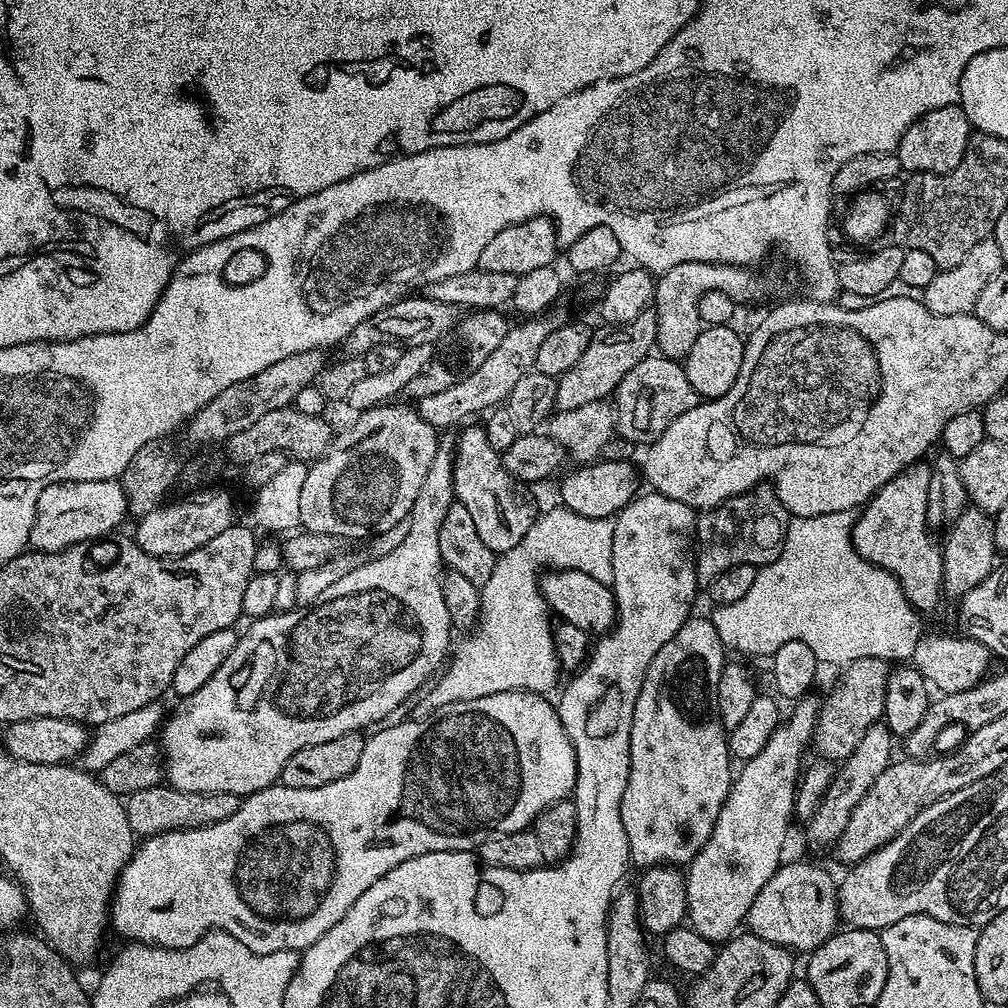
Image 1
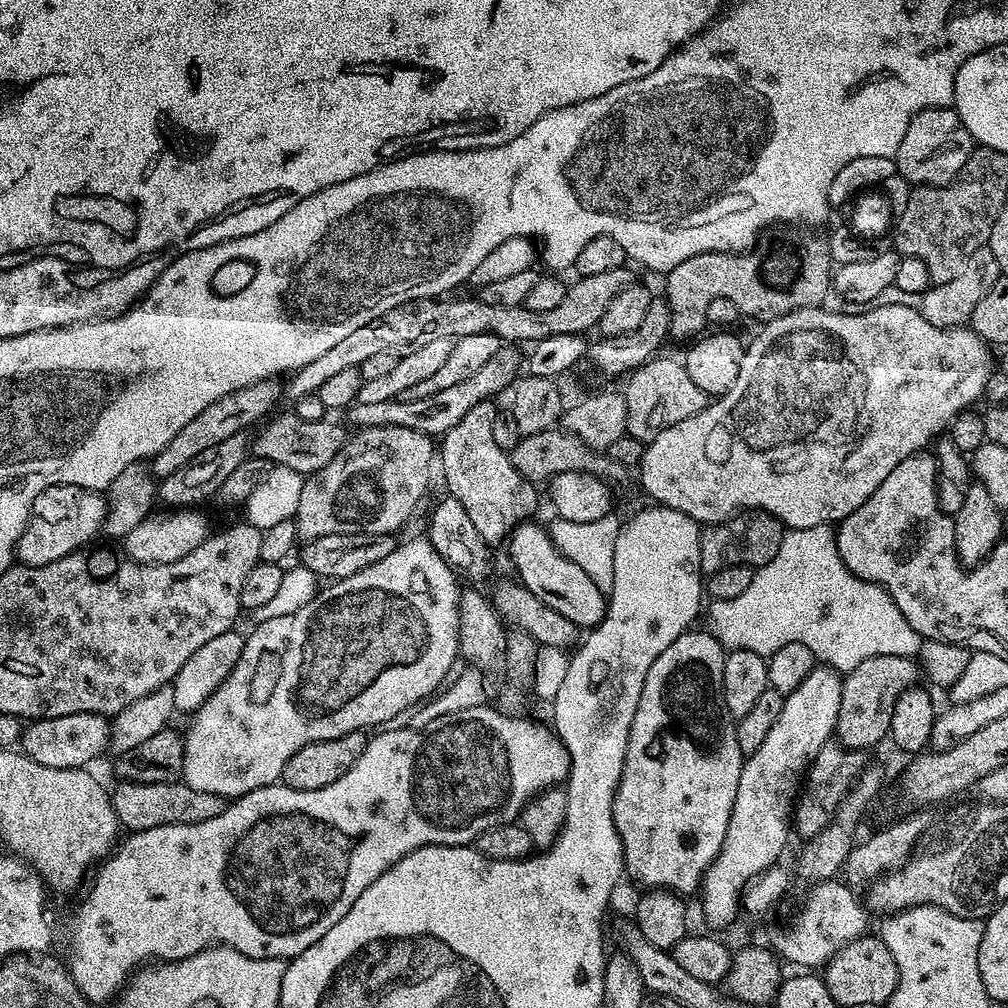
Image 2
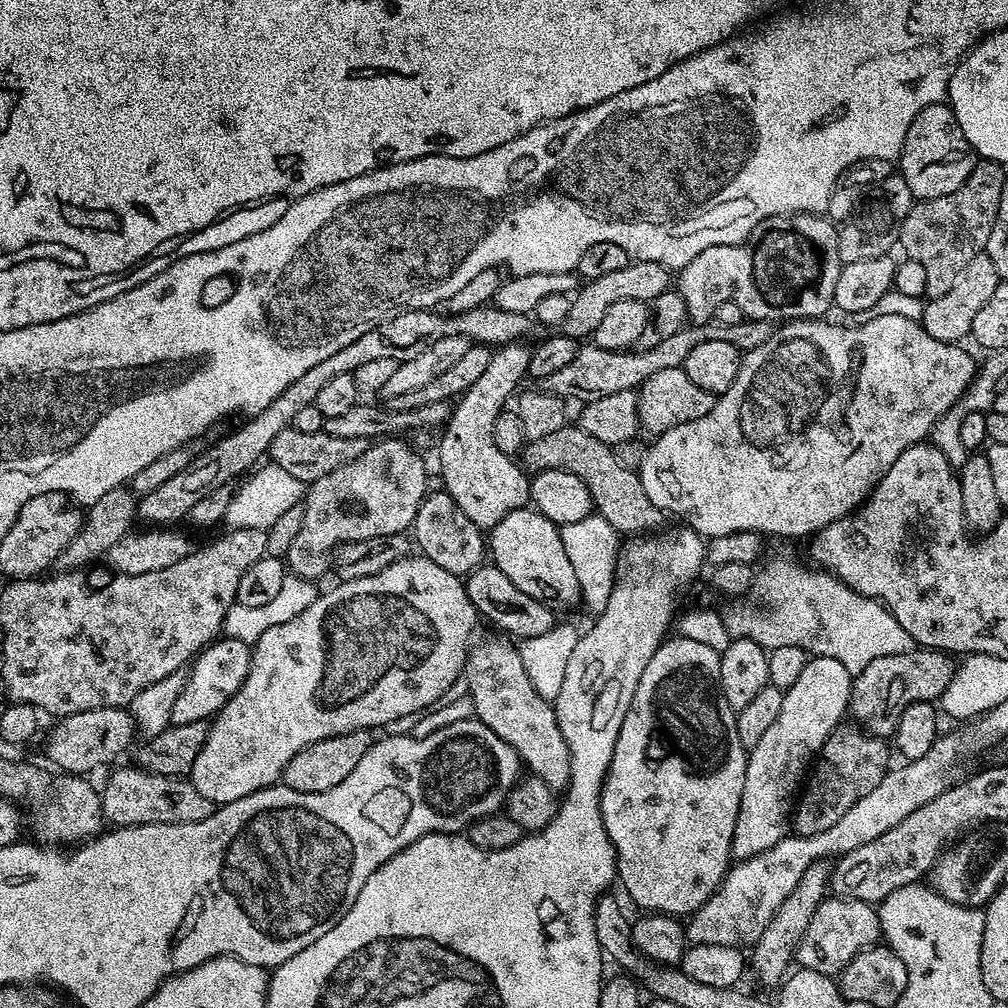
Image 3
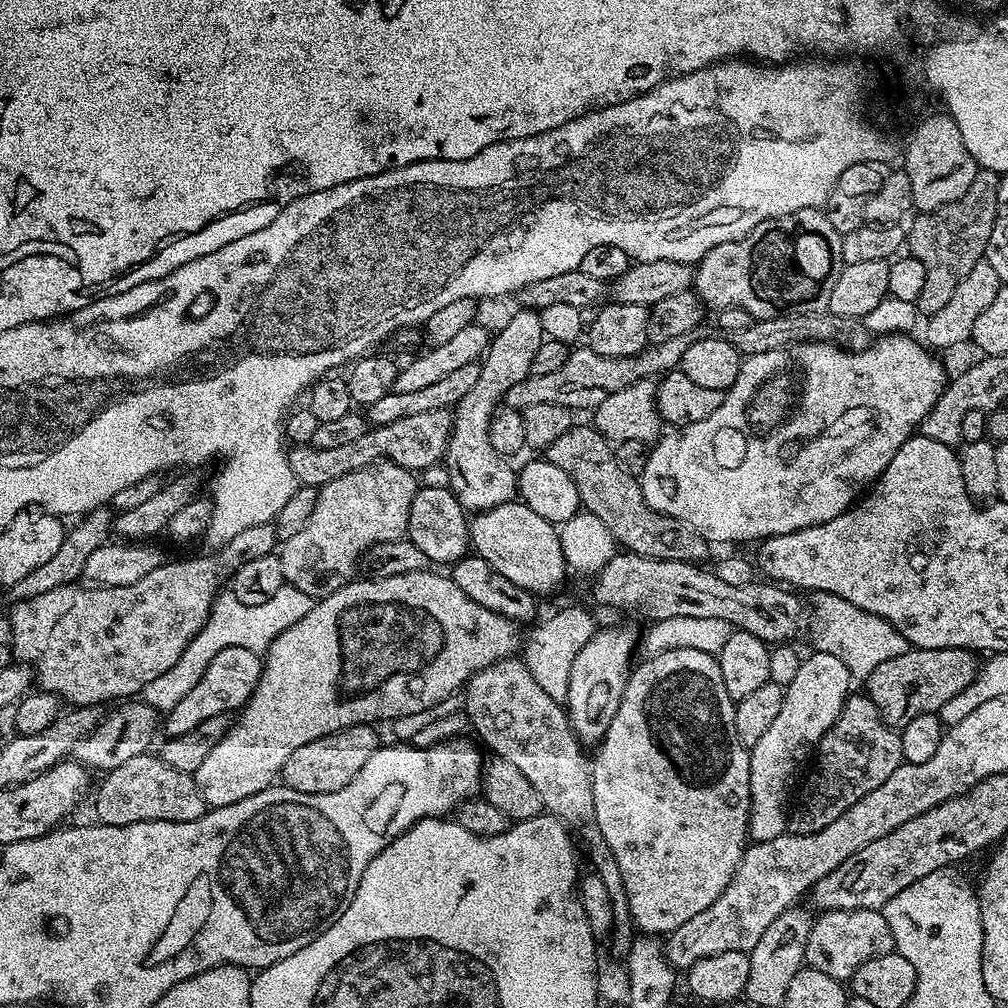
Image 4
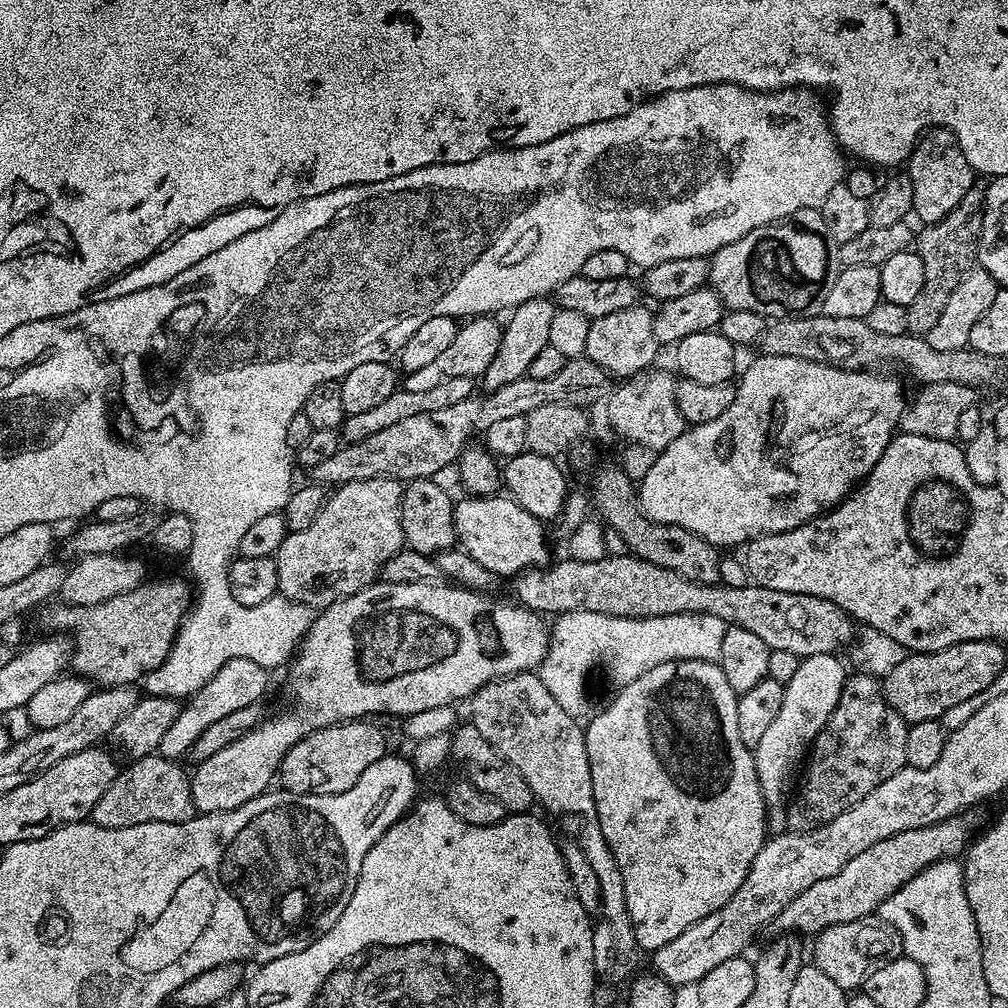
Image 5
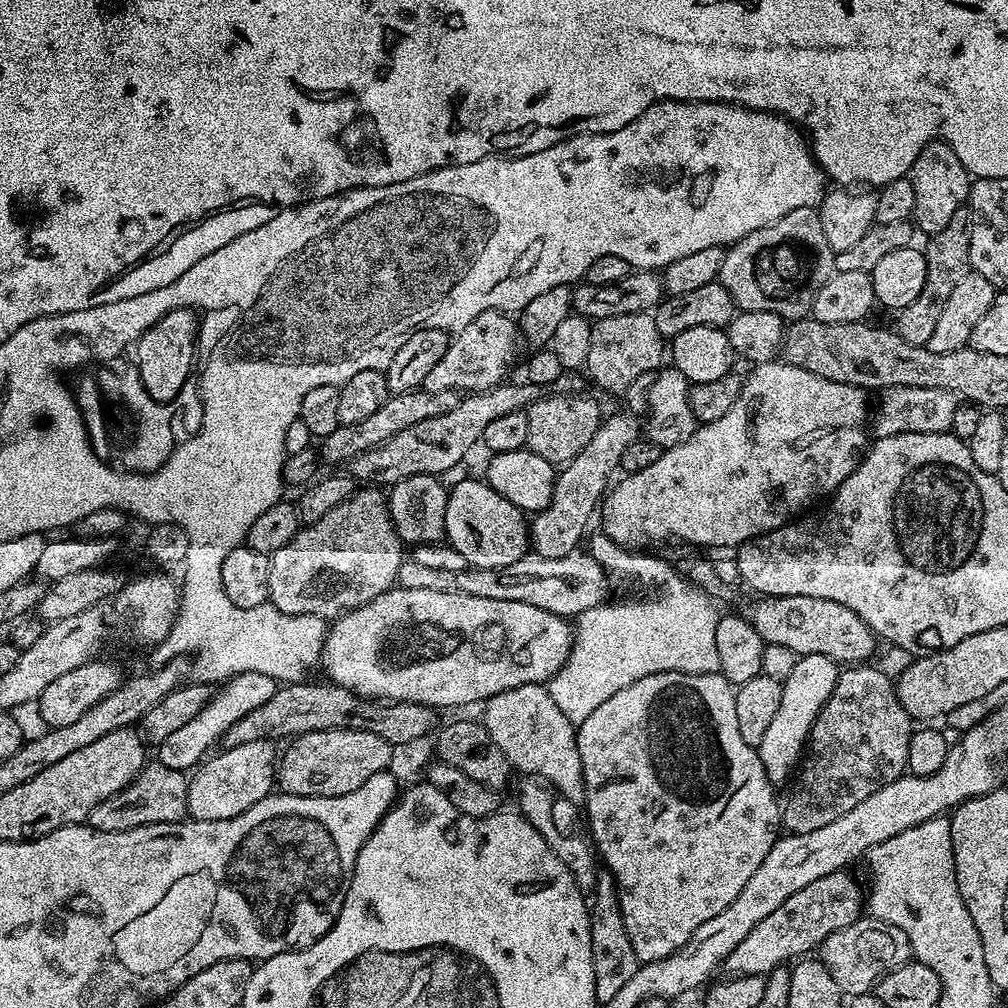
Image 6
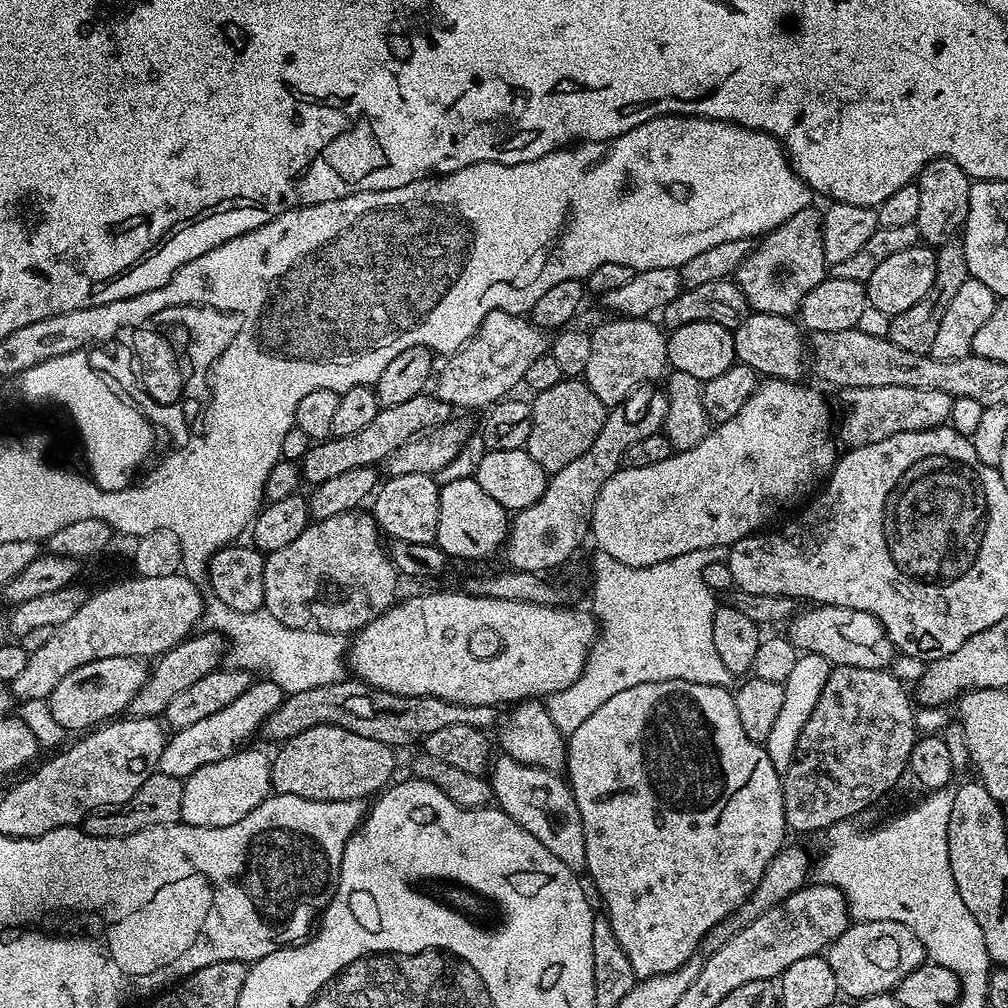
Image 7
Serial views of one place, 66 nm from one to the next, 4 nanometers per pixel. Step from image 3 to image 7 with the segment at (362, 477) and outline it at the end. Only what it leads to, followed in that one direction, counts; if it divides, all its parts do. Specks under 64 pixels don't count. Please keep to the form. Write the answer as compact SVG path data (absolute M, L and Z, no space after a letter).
M357 510L354 512L343 512L342 514L334 514L334 518L326 518L325 520L312 520L306 530L302 530L302 534L298 534L298 538L294 538L294 542L290 542L290 546L282 546L282 550L274 550L267 553L264 565L266 566L266 598L264 599L263 609L274 614L274 618L278 618L278 622L282 622L291 628L316 628L319 632L330 632L333 634L355 634L360 629L367 626L374 618L378 618L385 610L397 603L396 596L396 580L398 581L398 573L396 567L392 565L392 559L388 556L385 545L382 543L382 533L376 524L376 519L368 510Z

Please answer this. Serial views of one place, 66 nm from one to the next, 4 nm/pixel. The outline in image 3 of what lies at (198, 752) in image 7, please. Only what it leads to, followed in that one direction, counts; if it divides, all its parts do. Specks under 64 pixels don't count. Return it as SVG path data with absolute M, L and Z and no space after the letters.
M227 638L213 640L195 660L191 661L187 669L182 694L178 694L178 702L174 702L172 723L211 721L216 713L222 710L222 706L226 706L226 702L230 702L234 694L238 694L242 682L246 682L248 677L251 661L252 648L246 642Z

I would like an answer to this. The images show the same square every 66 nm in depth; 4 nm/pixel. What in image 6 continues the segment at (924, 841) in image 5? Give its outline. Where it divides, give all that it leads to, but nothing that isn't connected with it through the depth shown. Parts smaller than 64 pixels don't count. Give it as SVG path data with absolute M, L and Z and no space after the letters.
M841 870L826 874L826 878L810 882L810 886L802 886L798 894L790 894L774 914L762 918L762 922L758 922L758 926L754 926L754 930L750 930L750 934L730 950L722 965L723 971L733 976L767 977L773 969L807 957L811 948L812 951L819 949L820 943L834 934L834 930L842 930L861 919L860 907L865 907L866 892L860 889L859 882L850 873Z

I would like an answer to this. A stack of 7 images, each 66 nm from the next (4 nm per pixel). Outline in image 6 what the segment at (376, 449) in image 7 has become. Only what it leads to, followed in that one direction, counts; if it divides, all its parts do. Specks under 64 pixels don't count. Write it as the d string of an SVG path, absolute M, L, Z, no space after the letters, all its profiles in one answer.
M417 390L389 395L388 400L382 402L382 406L378 406L378 410L374 410L374 414L362 418L362 422L340 423L334 430L334 434L323 437L321 444L324 445L319 445L318 448L319 459L323 463L325 460L328 464L347 465L358 454L362 454L366 450L374 450L379 444L386 442L386 438L394 438L394 434L415 424L426 422L426 418L438 418L442 414L450 414L450 410L454 410L454 406L458 406L461 399L461 393L454 390L438 390L437 392Z

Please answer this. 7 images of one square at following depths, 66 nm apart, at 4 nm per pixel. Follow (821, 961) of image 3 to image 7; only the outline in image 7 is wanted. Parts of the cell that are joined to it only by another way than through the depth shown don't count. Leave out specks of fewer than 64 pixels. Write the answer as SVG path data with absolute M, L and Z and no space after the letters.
M861 920L849 923L848 929L834 943L828 945L826 958L830 962L830 970L834 970L834 982L838 982L840 992L843 995L853 996L853 1001L856 1002L865 1000L867 996L877 996L883 992L891 993L906 974L918 970L918 966L926 960L922 942L918 942L914 930L902 926L902 922L889 920Z

